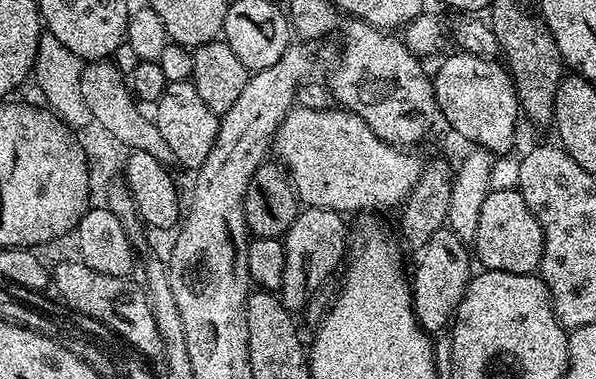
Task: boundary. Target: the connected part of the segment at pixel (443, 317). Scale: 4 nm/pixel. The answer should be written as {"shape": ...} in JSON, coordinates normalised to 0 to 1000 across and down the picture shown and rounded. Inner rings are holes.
{"shape":[[[753,596],[740,599],[720,639],[713,639],[701,668],[696,728],[688,731],[690,794],[696,810],[696,836],[711,876],[732,881],[762,847],[763,821],[770,815],[773,786],[794,726],[794,675],[785,646]]]}

